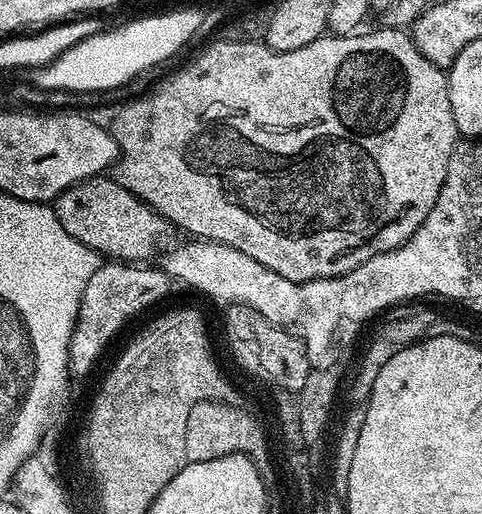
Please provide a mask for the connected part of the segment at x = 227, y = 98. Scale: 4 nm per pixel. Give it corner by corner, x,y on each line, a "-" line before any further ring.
376,29
370,34
322,36
291,52
273,50
261,40
251,43
210,41
210,46
190,66
174,69
172,74
162,77
150,93
125,103
116,111
117,119
111,125
111,133
117,142
119,157
112,167
112,177
123,184
127,192
139,196
139,200
163,215
178,231
186,230
189,233
186,235
197,240
227,244
292,282
343,276
371,260
371,256
399,248
415,233
419,224
427,220
427,212
435,208
435,200
439,200
447,176
447,164
451,164
451,152
459,144
459,135
455,116
451,116
446,71
431,64
431,60
419,52
404,29

